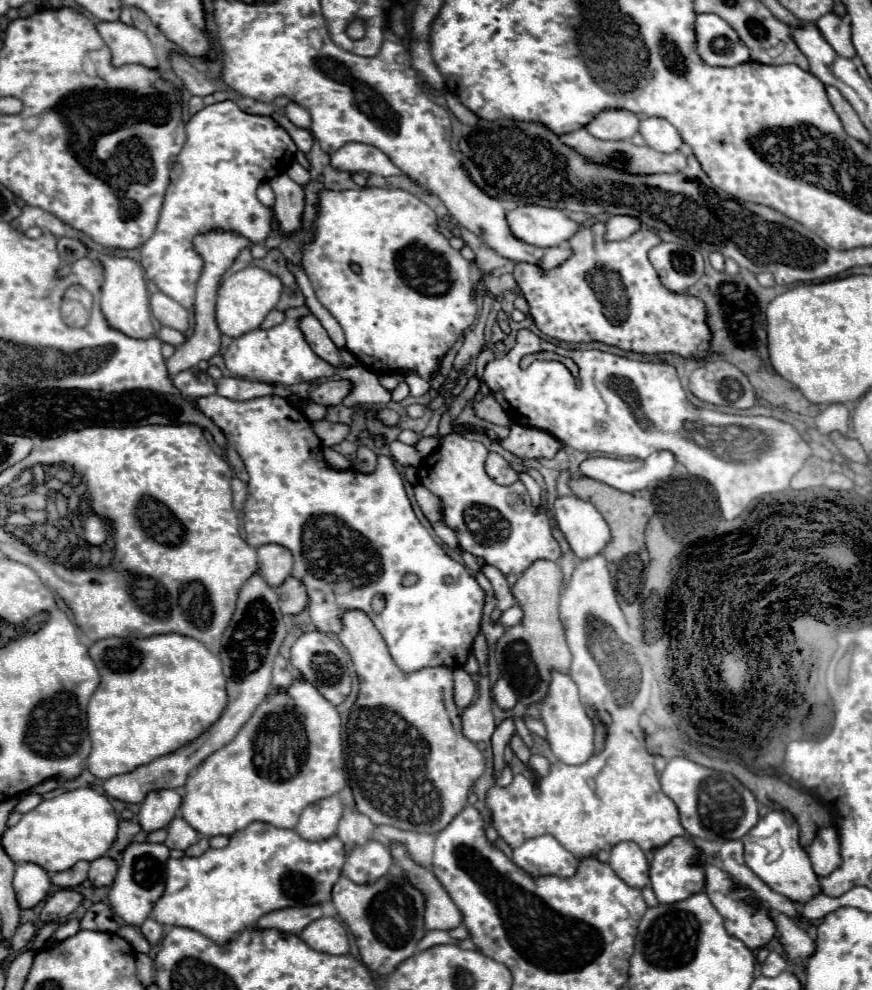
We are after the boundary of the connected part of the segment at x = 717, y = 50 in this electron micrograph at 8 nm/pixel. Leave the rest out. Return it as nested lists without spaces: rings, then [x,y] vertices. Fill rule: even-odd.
[[[697,14],[695,20],[695,34],[697,34],[697,50],[699,56],[709,66],[737,66],[743,62],[749,62],[749,50],[741,44],[737,32],[717,14]]]

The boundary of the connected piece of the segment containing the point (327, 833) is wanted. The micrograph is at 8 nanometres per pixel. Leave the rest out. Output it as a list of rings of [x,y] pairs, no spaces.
[[[337,796],[323,798],[307,806],[295,826],[295,832],[305,840],[327,840],[335,836],[343,816],[343,804]]]

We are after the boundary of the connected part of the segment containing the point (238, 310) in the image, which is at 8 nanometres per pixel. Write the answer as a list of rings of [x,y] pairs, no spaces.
[[[247,266],[239,272],[233,272],[231,276],[227,276],[227,280],[221,282],[219,292],[217,292],[217,324],[219,324],[219,330],[231,338],[237,338],[245,332],[257,330],[261,326],[261,322],[265,320],[265,316],[277,306],[281,290],[283,290],[281,280],[265,268]]]

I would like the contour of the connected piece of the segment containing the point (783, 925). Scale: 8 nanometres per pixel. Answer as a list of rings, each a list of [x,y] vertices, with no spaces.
[[[769,912],[775,928],[777,928],[777,936],[779,942],[787,954],[787,960],[799,966],[805,966],[807,958],[815,952],[815,942],[813,938],[805,932],[805,928],[801,928],[793,918],[785,916],[785,914],[773,914]]]

